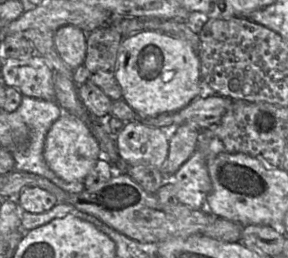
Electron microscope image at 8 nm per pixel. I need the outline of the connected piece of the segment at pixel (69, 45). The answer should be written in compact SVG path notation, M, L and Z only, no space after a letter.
M73 25L60 27L54 34L58 54L71 69L83 65L86 56L87 33Z

